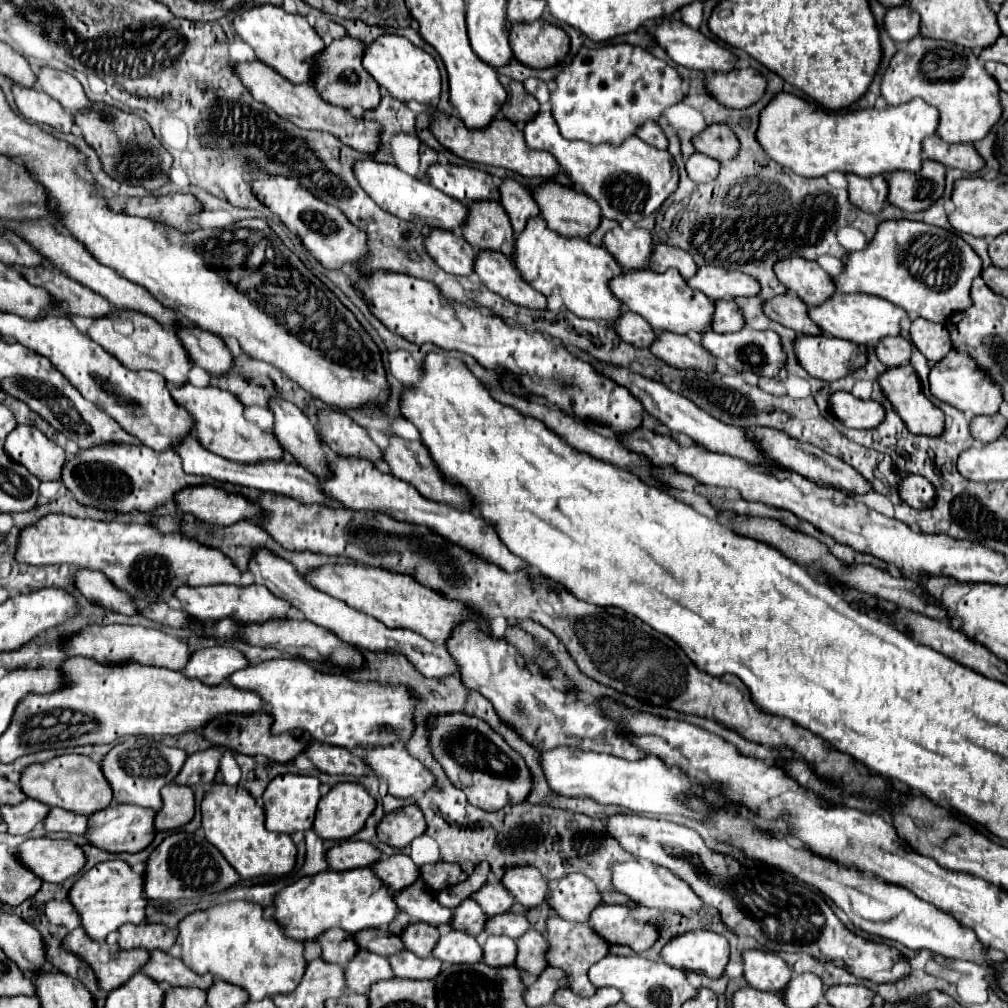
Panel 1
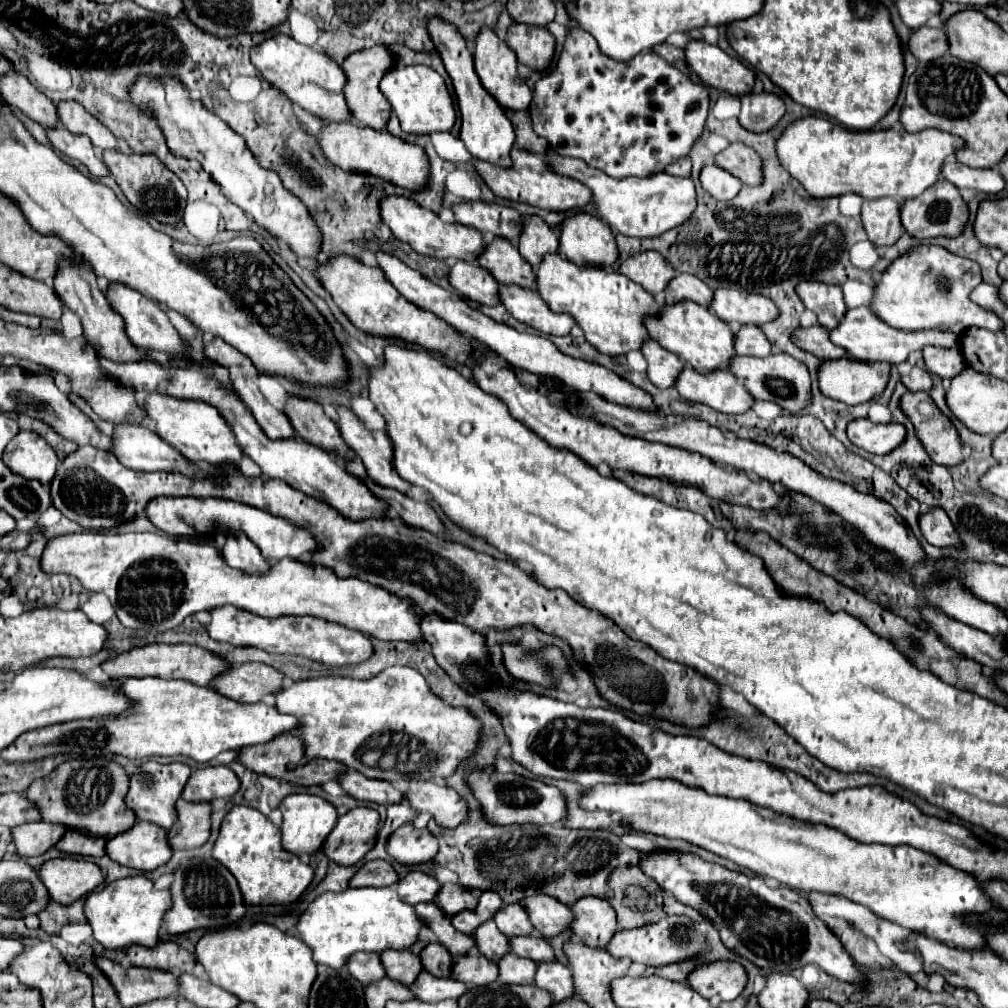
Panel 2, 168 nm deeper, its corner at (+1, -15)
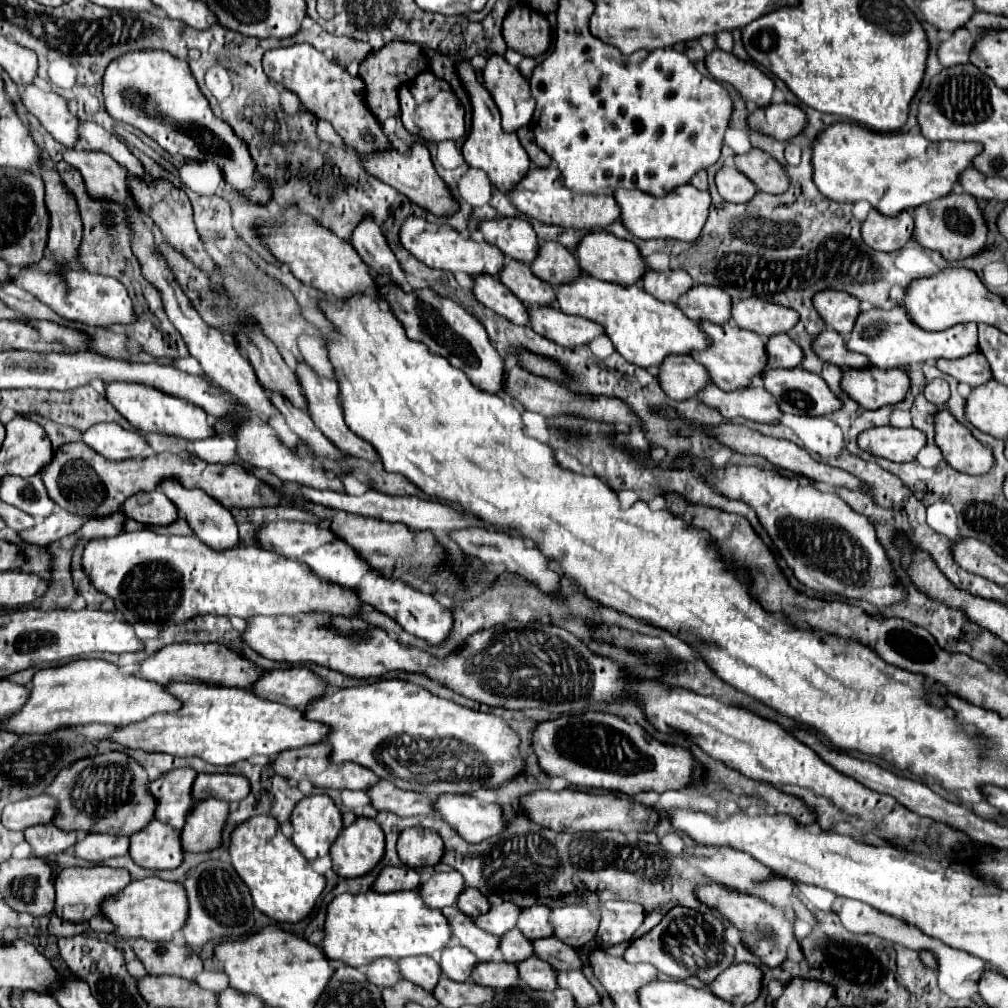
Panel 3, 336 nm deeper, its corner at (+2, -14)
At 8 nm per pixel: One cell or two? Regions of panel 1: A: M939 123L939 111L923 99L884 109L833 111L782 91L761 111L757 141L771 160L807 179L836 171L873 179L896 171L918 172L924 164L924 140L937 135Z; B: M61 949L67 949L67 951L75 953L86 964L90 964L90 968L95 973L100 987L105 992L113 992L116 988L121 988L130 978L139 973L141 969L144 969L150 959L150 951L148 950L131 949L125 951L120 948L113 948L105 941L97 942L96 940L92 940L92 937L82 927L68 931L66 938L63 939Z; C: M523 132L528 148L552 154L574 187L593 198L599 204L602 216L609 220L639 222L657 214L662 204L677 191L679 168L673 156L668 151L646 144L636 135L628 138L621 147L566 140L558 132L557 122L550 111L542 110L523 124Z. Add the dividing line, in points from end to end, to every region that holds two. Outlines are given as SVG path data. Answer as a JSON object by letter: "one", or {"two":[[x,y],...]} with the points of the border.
{"A":"one","B":"one","C":"one"}

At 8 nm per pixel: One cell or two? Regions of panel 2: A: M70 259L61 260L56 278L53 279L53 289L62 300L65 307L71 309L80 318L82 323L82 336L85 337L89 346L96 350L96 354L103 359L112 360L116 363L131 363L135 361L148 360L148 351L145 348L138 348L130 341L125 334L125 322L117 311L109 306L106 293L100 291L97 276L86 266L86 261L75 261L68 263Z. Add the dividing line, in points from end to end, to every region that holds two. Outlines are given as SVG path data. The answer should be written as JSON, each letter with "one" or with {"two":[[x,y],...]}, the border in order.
{"A":"one"}

